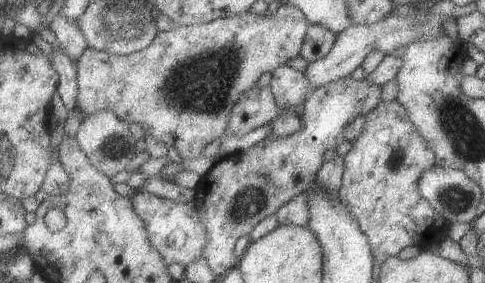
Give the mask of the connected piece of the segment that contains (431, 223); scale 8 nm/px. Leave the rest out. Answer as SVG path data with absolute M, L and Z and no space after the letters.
M396 100L380 102L373 110L364 115L362 131L351 142L352 147L344 155L344 172L338 188L338 200L344 202L350 214L358 220L360 230L367 237L374 266L382 265L388 258L398 255L405 247L418 246L426 251L433 244L439 244L448 230L448 223L434 210L418 192L418 182L424 170L435 165L434 154L426 142L410 124L406 110Z

